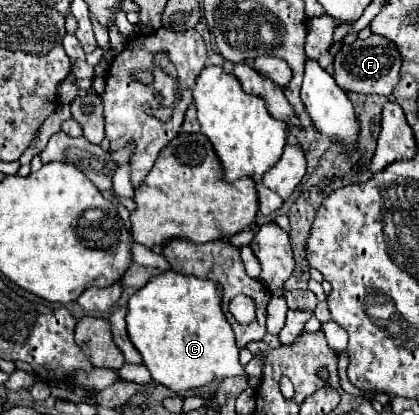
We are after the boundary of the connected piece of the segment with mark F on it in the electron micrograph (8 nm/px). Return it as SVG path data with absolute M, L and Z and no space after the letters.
M370 35L368 39L356 39L350 45L344 45L336 59L334 59L334 79L344 91L356 91L356 93L376 93L376 95L390 95L394 85L398 83L402 57L390 39L382 35Z

